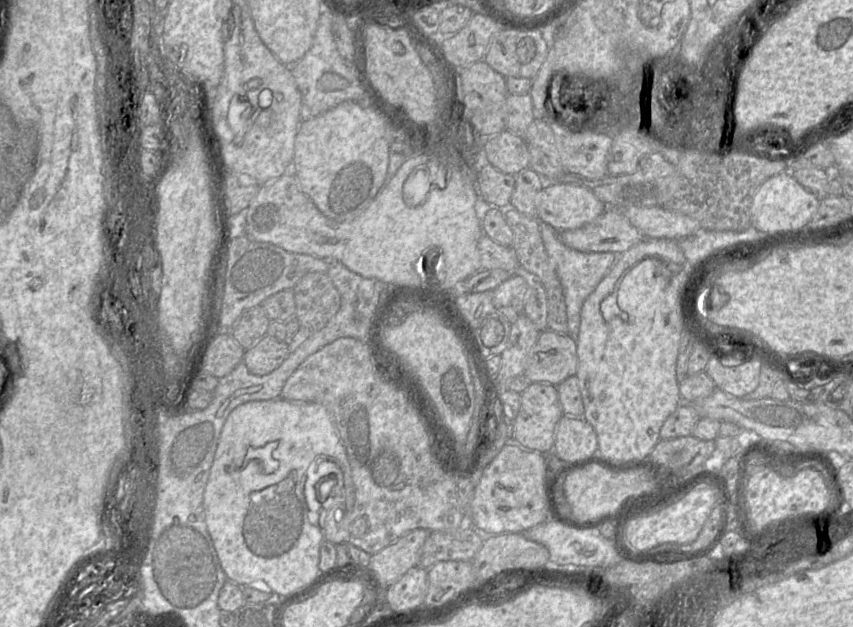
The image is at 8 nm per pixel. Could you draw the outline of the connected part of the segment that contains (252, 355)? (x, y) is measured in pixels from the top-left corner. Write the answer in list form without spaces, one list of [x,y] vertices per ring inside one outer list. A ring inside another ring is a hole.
[[[265,335],[243,356],[248,371],[255,376],[264,376],[276,370],[289,355],[288,345]]]

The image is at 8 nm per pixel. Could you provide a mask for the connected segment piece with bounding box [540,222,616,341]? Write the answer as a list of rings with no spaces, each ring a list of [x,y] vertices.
[[[540,222],[540,233],[547,255],[553,261],[553,268],[563,288],[568,321],[567,334],[576,341],[584,301],[607,274],[615,262],[616,254],[612,252],[581,252],[571,249],[560,240],[559,232],[545,222]]]

